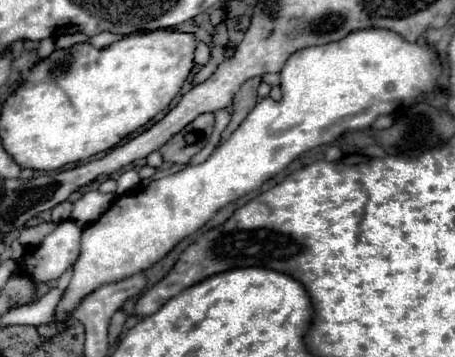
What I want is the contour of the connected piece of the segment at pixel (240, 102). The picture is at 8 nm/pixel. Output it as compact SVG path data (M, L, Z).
M251 79L247 83L243 83L243 87L239 89L239 93L235 95L235 101L233 101L233 117L231 117L231 123L227 125L227 129L221 133L221 141L229 139L229 135L239 127L239 123L247 117L247 113L255 107L257 103L257 87L259 87L261 79Z

